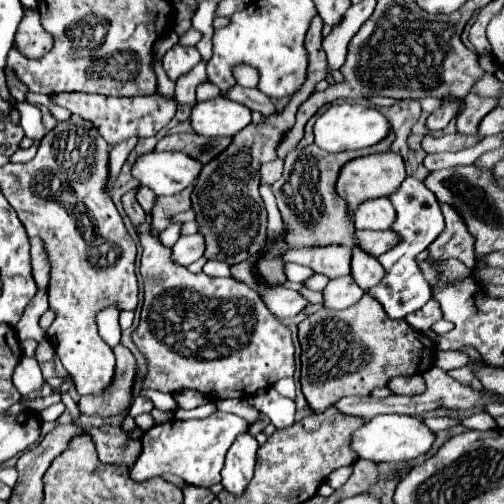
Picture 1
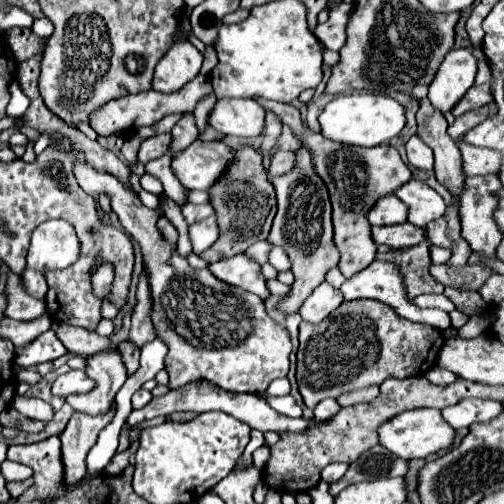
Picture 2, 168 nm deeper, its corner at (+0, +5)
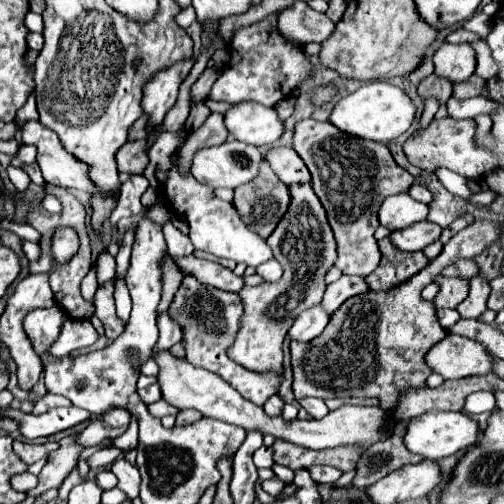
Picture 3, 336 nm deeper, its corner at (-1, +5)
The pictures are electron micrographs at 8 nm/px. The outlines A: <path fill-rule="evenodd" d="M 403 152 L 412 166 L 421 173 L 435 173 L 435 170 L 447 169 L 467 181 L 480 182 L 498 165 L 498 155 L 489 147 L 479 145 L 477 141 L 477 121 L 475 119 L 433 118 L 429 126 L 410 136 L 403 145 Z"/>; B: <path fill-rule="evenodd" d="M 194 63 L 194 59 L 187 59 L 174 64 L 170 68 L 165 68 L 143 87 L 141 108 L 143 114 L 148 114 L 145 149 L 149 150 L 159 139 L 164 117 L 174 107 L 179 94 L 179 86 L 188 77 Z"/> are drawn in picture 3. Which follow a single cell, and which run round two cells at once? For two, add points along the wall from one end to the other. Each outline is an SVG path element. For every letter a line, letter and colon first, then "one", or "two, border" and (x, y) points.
A: one
B: one

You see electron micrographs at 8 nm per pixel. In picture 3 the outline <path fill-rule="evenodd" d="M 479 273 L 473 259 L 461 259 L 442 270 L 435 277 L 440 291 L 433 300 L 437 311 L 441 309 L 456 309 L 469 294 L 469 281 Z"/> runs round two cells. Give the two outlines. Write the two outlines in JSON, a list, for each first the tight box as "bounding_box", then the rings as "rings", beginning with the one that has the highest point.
[{"bounding_box":[441,259,478,281],"rings":[[[461,259],[451,264],[451,266],[444,268],[441,272],[441,276],[445,276],[445,278],[461,278],[470,281],[471,278],[477,276],[478,273],[478,266],[473,259]]]},{"bounding_box":[433,275,469,311],"rings":[[[438,275],[435,282],[440,286],[440,291],[433,300],[437,311],[441,309],[456,309],[469,294],[469,281],[461,278],[445,278]]]}]

